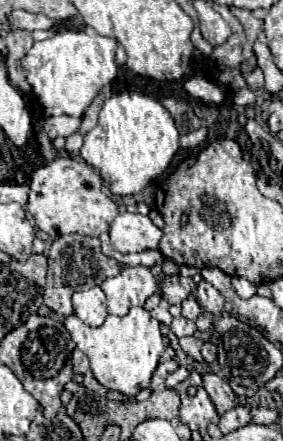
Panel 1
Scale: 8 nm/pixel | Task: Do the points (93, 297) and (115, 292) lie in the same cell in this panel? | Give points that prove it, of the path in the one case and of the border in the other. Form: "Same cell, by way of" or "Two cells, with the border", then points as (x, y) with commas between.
Two cells, with the border (100, 286), (100, 288), (104, 291), (104, 294), (106, 295), (107, 311), (109, 315)

